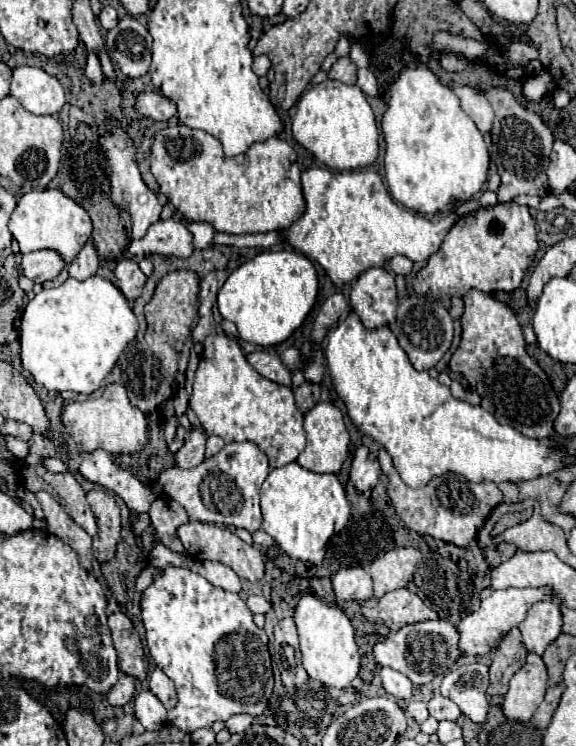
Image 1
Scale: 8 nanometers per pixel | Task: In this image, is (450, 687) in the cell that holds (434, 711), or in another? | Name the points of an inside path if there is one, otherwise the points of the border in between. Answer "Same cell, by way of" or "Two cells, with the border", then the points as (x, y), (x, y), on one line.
Two cells, with the border (441, 696), (447, 697), (447, 699), (451, 699), (453, 703), (456, 703), (459, 706), (459, 709), (461, 710), (462, 714)

